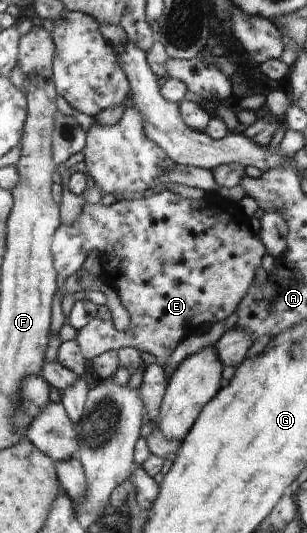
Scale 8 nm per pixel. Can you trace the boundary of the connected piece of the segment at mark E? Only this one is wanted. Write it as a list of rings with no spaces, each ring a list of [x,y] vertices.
[[[166,191],[161,192],[161,194],[153,194],[150,198],[135,199],[133,201],[117,201],[111,206],[104,206],[101,202],[98,204],[86,203],[83,206],[83,212],[79,214],[78,221],[75,221],[71,226],[69,226],[69,224],[61,224],[60,229],[56,231],[55,241],[52,243],[51,249],[52,254],[55,256],[55,270],[59,272],[60,280],[65,282],[69,276],[73,276],[73,274],[79,272],[89,253],[97,250],[97,252],[100,253],[101,263],[104,267],[102,278],[112,284],[120,294],[124,307],[131,317],[129,329],[126,332],[117,331],[113,324],[109,308],[106,305],[99,306],[96,316],[77,332],[76,342],[79,344],[81,353],[85,356],[85,359],[93,360],[105,352],[118,351],[124,346],[131,346],[139,352],[147,352],[151,354],[151,356],[155,356],[155,358],[157,358],[156,364],[164,370],[169,364],[169,360],[173,358],[175,349],[179,346],[183,338],[186,337],[187,329],[196,332],[206,324],[213,326],[217,324],[217,322],[221,322],[221,320],[225,320],[225,318],[231,316],[238,308],[240,302],[247,296],[249,289],[251,289],[251,282],[253,282],[253,278],[255,278],[255,270],[259,268],[261,256],[265,254],[265,244],[264,242],[259,242],[257,236],[253,234],[253,228],[251,228],[251,222],[249,222],[249,220],[251,220],[251,217],[245,214],[245,210],[241,208],[239,201],[228,201],[220,198],[217,193],[207,198],[201,198],[201,200],[190,200]]]

